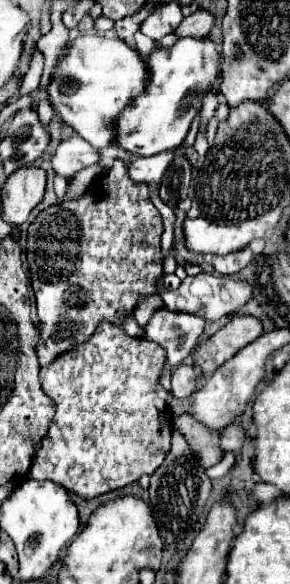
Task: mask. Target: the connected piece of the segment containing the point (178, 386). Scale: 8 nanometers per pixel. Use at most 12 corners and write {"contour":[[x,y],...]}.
{"contour":[[194,366],[172,374],[172,396],[186,398],[196,390]]}

